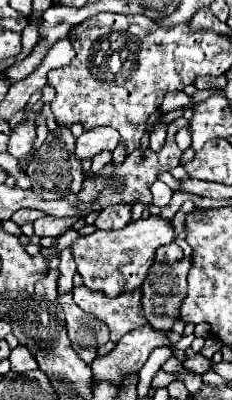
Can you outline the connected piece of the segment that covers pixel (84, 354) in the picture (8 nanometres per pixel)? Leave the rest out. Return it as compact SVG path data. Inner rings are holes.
M73 293L59 295L59 303L65 311L67 333L75 353L85 361L91 363L97 357L97 349L109 341L107 325L93 315L81 311L73 301Z

